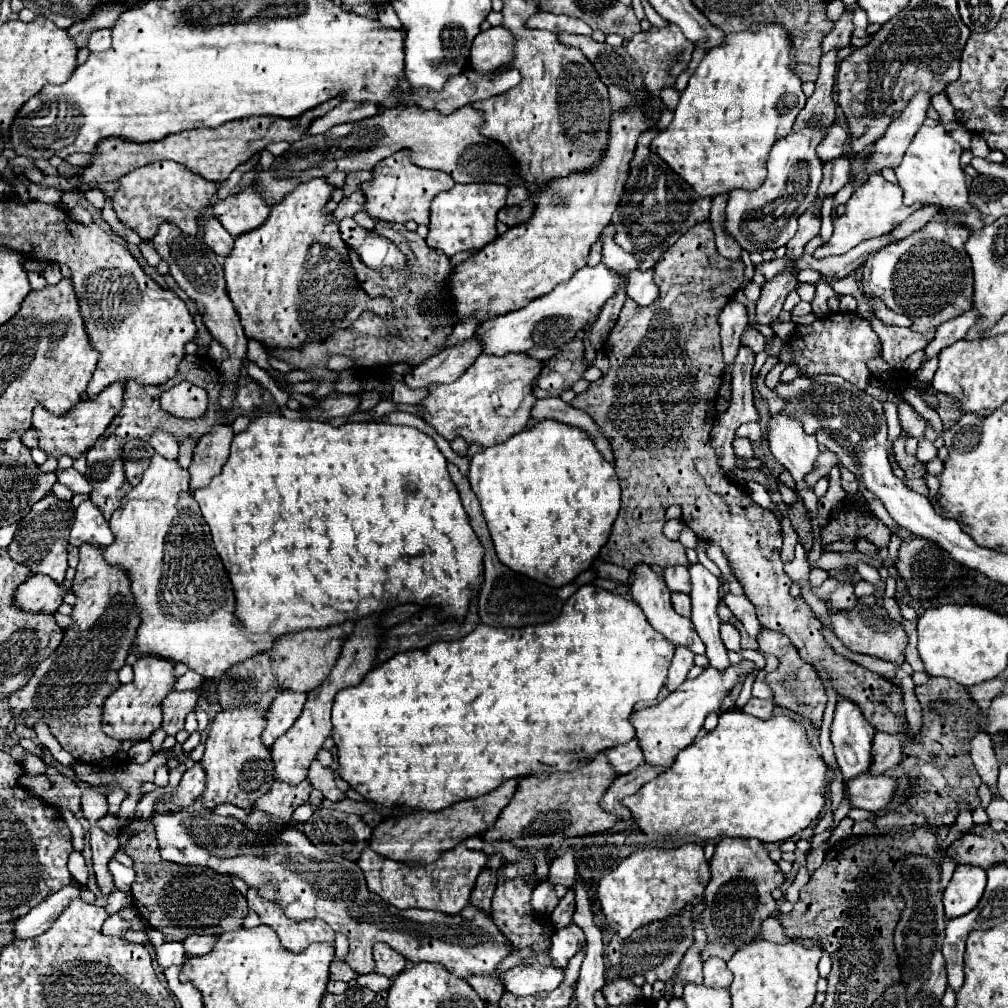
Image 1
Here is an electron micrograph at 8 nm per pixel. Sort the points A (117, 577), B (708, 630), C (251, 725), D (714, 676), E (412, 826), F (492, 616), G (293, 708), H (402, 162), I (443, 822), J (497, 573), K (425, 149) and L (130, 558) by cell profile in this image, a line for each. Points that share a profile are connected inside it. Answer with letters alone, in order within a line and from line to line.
A
B
C
D
E I
F J
G
H
K
L

